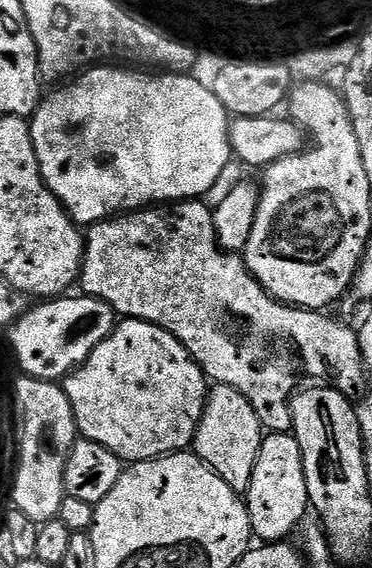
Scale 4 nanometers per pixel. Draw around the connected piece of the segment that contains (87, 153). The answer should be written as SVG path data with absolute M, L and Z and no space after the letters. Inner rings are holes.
M97 68L86 70L73 81L75 83L70 82L67 85L70 85L69 87L42 98L29 119L29 132L37 154L37 166L41 168L41 175L50 191L53 192L53 196L72 215L74 223L92 225L116 216L118 213L132 213L138 209L148 208L150 205L164 204L166 201L193 201L208 193L215 184L216 178L223 172L223 167L231 160L229 137L231 117L212 88L195 78L196 76L185 74L175 76L173 79L145 79L145 77L123 75L120 69Z

